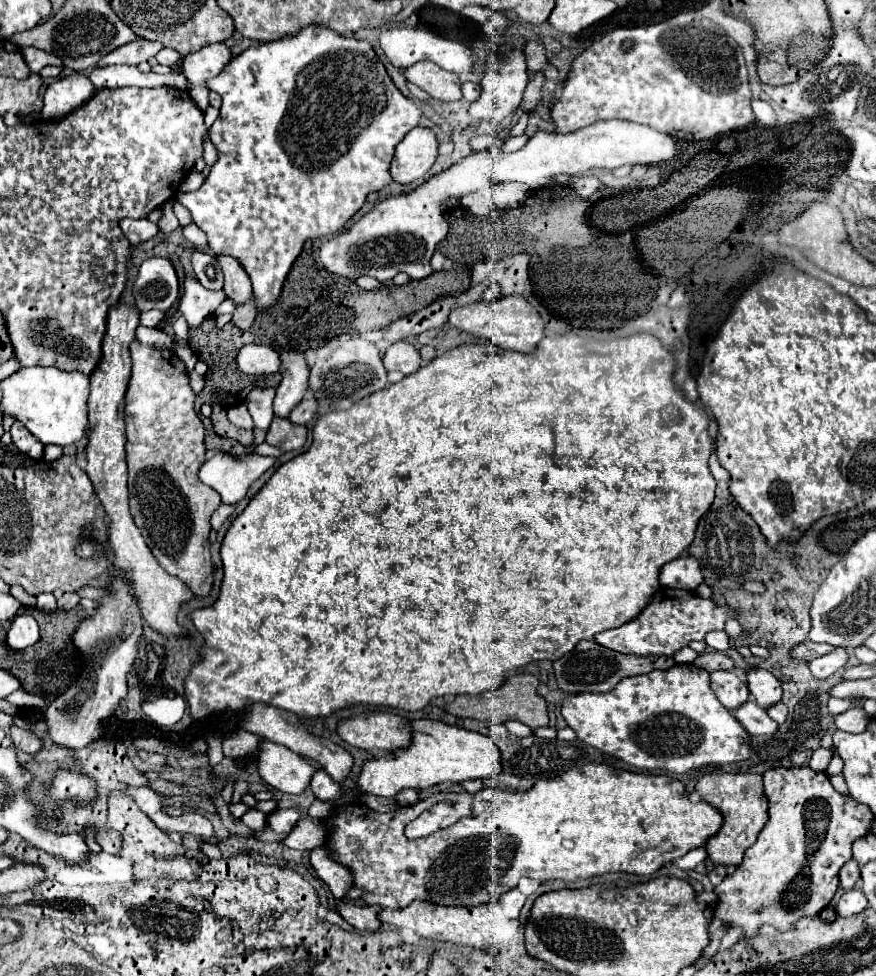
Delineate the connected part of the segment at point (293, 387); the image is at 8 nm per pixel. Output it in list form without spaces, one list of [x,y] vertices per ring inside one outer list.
[[[279,351],[283,357],[283,381],[277,387],[277,395],[273,401],[273,411],[277,417],[289,417],[291,409],[303,399],[307,391],[309,365],[303,361],[301,353],[295,351]]]

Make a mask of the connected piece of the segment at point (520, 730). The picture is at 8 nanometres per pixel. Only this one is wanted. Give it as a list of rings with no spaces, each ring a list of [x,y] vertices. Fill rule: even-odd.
[[[509,720],[504,723],[507,730],[517,737],[528,737],[532,735],[532,729],[519,721]]]

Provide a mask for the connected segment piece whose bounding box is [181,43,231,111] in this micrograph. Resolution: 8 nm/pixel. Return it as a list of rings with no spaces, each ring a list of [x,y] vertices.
[[[225,43],[207,45],[183,59],[181,71],[187,77],[187,81],[191,83],[189,93],[201,111],[205,111],[209,107],[211,91],[207,89],[207,81],[211,77],[217,77],[223,71],[223,67],[229,63],[229,59],[231,59],[231,51],[227,49]]]

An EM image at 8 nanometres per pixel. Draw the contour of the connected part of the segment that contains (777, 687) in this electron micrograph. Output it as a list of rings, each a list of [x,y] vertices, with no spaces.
[[[753,669],[747,673],[747,683],[749,683],[749,691],[755,697],[757,705],[761,709],[769,709],[771,705],[781,701],[781,683],[763,669]]]

